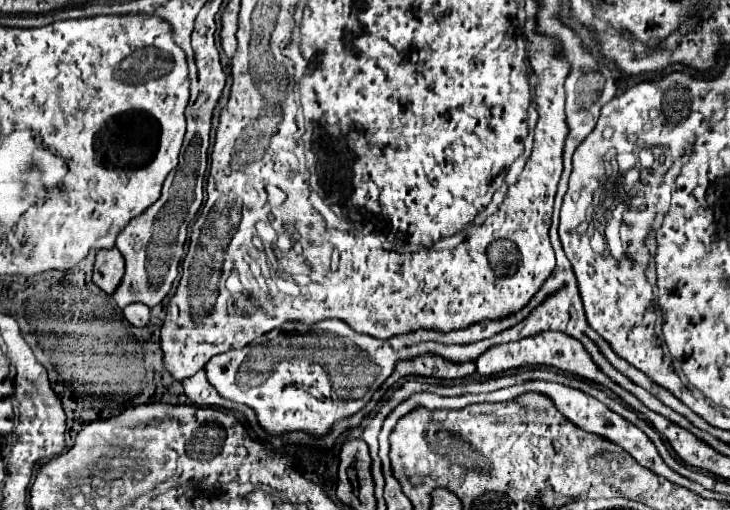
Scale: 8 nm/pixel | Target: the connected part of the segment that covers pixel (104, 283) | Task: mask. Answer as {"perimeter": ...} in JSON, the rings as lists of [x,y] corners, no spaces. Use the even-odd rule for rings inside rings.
{"perimeter":[[[109,249],[109,251],[99,251],[99,253],[97,253],[93,281],[95,281],[107,295],[113,295],[113,293],[115,293],[115,289],[119,287],[123,275],[125,275],[123,255],[121,255],[117,249]]]}

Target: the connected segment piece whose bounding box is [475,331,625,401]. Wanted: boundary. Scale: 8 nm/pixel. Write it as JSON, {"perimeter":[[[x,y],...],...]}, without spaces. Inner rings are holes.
{"perimeter":[[[545,331],[545,333],[539,333],[535,337],[527,337],[527,339],[515,341],[515,343],[491,347],[489,351],[485,351],[477,359],[475,365],[479,365],[477,367],[477,375],[481,375],[481,377],[499,375],[499,373],[505,373],[505,371],[511,371],[511,369],[519,369],[519,367],[555,367],[559,371],[567,371],[571,375],[579,375],[583,379],[591,379],[593,383],[603,383],[603,387],[607,387],[609,391],[613,391],[615,395],[619,395],[625,401],[625,389],[621,389],[605,373],[601,373],[597,369],[597,365],[593,365],[589,353],[585,351],[585,347],[577,339],[573,339],[569,335],[563,335],[561,331]]]}

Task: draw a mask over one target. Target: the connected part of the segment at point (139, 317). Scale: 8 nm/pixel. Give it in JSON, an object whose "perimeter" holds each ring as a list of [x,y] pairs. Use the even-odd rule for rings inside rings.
{"perimeter":[[[131,303],[123,309],[123,317],[133,327],[145,327],[149,323],[149,307],[145,307],[143,303]]]}

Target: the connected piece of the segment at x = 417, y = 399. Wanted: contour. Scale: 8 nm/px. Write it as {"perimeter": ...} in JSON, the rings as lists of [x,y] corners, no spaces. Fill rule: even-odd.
{"perimeter":[[[417,393],[411,399],[407,399],[405,403],[397,405],[393,409],[393,413],[385,419],[381,435],[379,435],[379,441],[385,443],[389,439],[389,431],[395,429],[397,419],[403,417],[403,415],[407,415],[415,407],[427,407],[427,411],[429,409],[455,409],[457,411],[457,409],[475,405],[477,399],[485,399],[485,393],[481,393],[481,395],[463,395],[463,397],[439,397],[439,395],[433,395],[433,393]]]}

